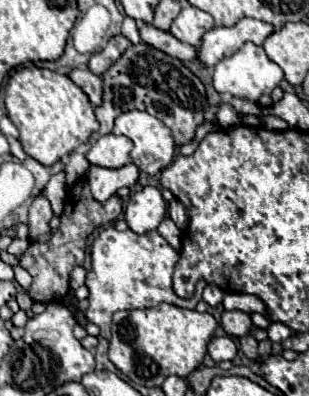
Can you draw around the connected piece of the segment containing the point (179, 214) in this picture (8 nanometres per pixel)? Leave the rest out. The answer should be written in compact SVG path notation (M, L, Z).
M170 200L170 204L168 204L168 216L176 222L176 226L178 228L186 228L186 224L188 224L188 216L186 216L186 208L184 208L184 204L180 204L180 200Z

